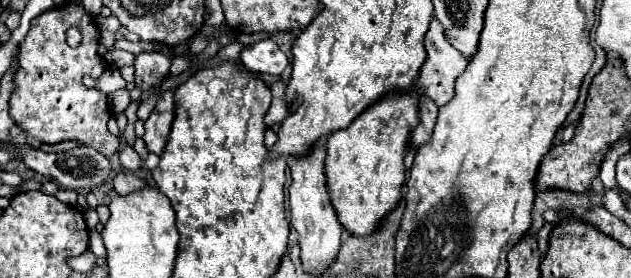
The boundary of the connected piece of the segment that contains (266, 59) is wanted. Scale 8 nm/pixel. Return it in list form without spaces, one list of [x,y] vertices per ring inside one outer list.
[[[267,39],[267,41],[259,41],[255,45],[249,45],[241,51],[241,63],[255,71],[255,73],[269,73],[269,75],[281,75],[287,65],[289,59],[285,57],[285,53],[277,47],[275,41]]]

